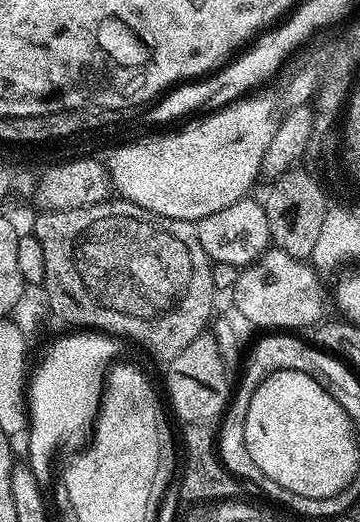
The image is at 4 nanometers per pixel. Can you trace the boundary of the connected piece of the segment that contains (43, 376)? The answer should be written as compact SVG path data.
M81 330L78 332L71 332L69 336L63 336L57 339L47 350L43 356L43 360L39 367L35 370L32 369L28 384L27 384L27 394L29 397L29 435L31 434L31 439L27 442L27 454L31 459L29 459L29 465L33 476L40 484L47 484L47 481L51 478L51 465L55 462L55 453L58 452L59 446L79 446L75 448L83 448L88 445L89 439L93 434L93 427L95 424L95 419L99 417L99 403L103 401L103 388L106 383L106 374L110 370L112 364L114 363L113 358L117 357L119 354L120 343L116 341L114 337L106 335L98 331L88 331Z

